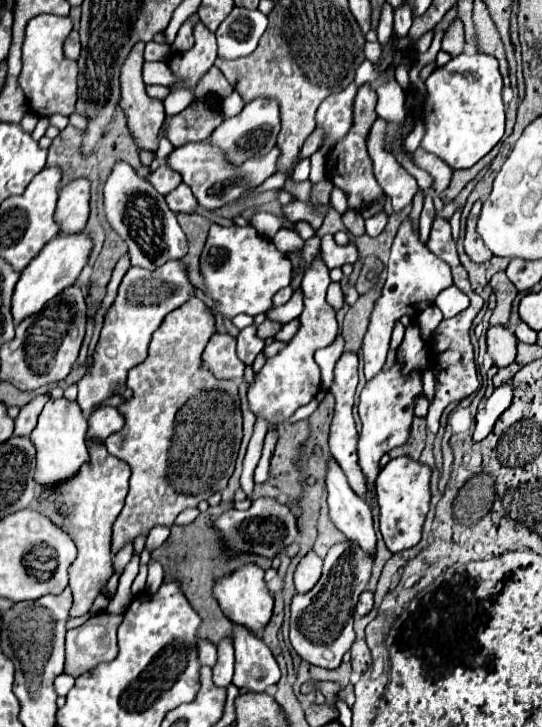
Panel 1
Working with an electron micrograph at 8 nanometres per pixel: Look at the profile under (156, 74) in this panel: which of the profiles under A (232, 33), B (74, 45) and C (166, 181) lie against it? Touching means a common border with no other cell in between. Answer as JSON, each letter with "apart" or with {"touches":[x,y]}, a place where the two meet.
{"A":"apart","B":"apart","C":"apart"}

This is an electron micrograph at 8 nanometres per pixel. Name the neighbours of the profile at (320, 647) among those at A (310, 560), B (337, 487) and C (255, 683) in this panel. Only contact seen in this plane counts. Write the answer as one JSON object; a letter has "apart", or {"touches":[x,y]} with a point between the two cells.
{"A":{"touches":[316,582]},"B":{"touches":[360,546]},"C":"apart"}

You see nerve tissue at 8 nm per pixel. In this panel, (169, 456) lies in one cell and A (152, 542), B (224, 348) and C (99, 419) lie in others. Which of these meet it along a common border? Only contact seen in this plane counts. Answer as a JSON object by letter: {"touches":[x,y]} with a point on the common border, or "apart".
{"A":{"touches":[157,525]},"B":{"touches":[210,369]},"C":{"touches":[122,426]}}

